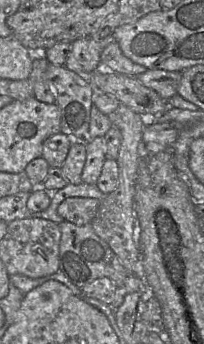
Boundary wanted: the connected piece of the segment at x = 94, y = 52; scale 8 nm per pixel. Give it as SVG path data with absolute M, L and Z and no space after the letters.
M80 38L71 43L65 67L89 80L101 62L101 51L90 38Z

